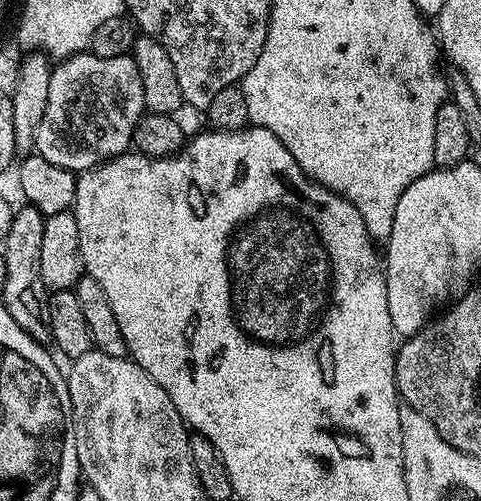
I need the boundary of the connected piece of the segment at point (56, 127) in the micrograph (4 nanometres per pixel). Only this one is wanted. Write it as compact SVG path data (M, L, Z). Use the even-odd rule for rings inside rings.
M89 52L76 53L61 59L50 71L48 108L44 108L44 120L40 120L40 128L36 128L34 150L41 158L48 160L48 164L56 164L65 170L92 170L131 149L136 124L145 113L147 108L140 68L136 68L130 54L105 58Z

